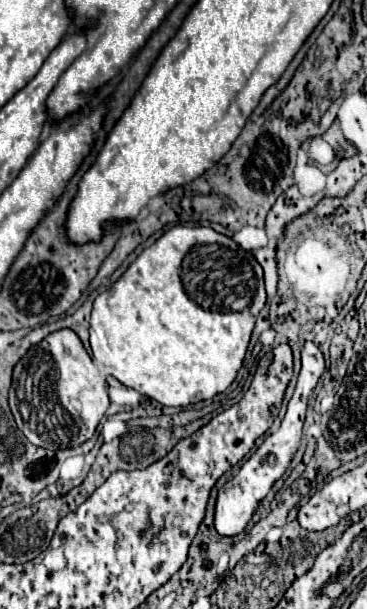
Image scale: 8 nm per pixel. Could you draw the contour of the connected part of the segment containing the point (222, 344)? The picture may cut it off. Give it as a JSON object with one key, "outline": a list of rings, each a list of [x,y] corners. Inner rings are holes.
{"outline":[[[173,226],[169,228],[159,240],[155,240],[149,248],[145,248],[137,260],[123,272],[123,276],[103,294],[99,294],[95,298],[93,304],[93,312],[91,312],[91,350],[93,350],[93,358],[97,362],[103,364],[105,372],[111,374],[113,378],[117,378],[121,384],[141,392],[143,396],[149,396],[157,402],[161,402],[163,406],[177,406],[177,408],[185,408],[189,404],[197,404],[201,400],[209,400],[215,394],[225,392],[231,382],[235,380],[249,340],[251,340],[251,332],[257,320],[257,314],[261,312],[261,308],[265,306],[265,286],[263,286],[263,268],[259,266],[259,262],[255,260],[255,256],[247,250],[243,250],[239,244],[235,244],[231,238],[215,232],[213,228],[205,228],[205,226]]]}

